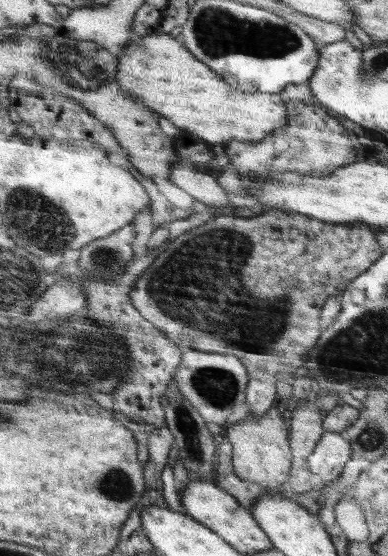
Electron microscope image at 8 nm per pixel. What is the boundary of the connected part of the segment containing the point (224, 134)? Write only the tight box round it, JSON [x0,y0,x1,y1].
[118,32,288,144]

